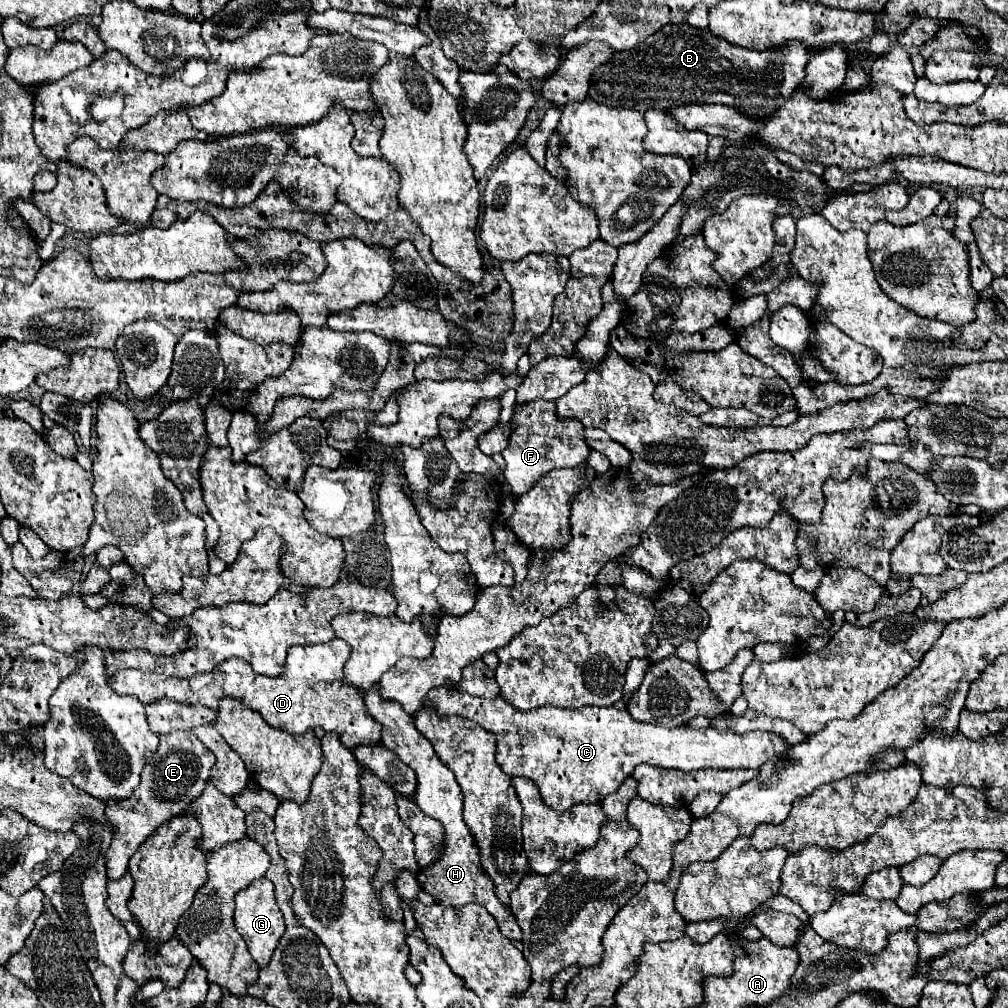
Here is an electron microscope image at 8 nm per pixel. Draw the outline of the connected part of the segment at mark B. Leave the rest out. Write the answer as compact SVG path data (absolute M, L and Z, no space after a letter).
M667 24L655 34L651 34L645 42L637 44L633 50L615 52L613 58L601 64L589 86L589 98L615 108L629 108L645 114L651 108L671 110L685 104L731 104L749 116L773 114L777 106L783 106L787 98L797 90L801 78L805 76L805 66L809 60L809 46L803 40L785 40L781 46L769 52L743 50L741 46L733 46L723 38L717 38L709 30L693 28L691 24Z

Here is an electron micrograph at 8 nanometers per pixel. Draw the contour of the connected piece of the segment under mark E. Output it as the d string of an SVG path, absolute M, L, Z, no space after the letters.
M189 730L189 732L173 732L159 738L157 754L149 768L143 768L141 782L133 790L129 798L107 802L105 804L105 818L113 826L113 840L105 856L107 878L119 880L127 874L127 862L137 852L141 842L153 834L153 830L167 822L173 816L179 816L189 804L203 794L205 784L209 782L209 772L215 764L213 752Z

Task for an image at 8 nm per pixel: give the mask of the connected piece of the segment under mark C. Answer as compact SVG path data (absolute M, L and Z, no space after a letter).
M441 686L425 698L425 706L437 706L441 714L461 714L463 718L469 718L483 726L487 732L495 734L497 738L497 762L509 776L525 776L533 780L541 792L543 802L553 808L555 812L565 812L571 806L579 802L597 802L607 794L613 794L619 790L623 780L639 766L641 762L651 766L661 766L669 770L701 770L701 768L761 768L765 762L779 762L789 744L773 732L749 732L749 734L735 734L731 730L717 732L713 728L705 730L691 730L687 726L679 728L665 728L665 726L653 726L645 722L637 722L625 714L625 710L617 708L595 708L587 706L581 710L569 710L569 708L555 708L555 706L541 706L531 712L521 712L513 706L509 706L501 696L493 700L481 700L473 698L469 694L449 694L449 686Z

